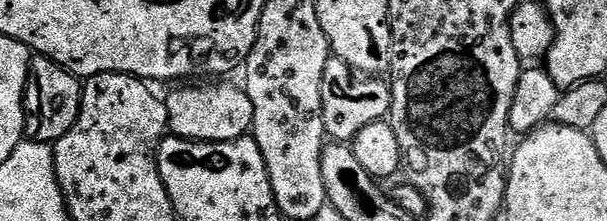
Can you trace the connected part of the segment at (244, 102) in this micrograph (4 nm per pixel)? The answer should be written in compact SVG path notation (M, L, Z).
M213 84L210 88L181 88L165 100L169 115L168 131L185 140L208 140L222 144L224 140L242 139L253 126L253 102L244 87Z

